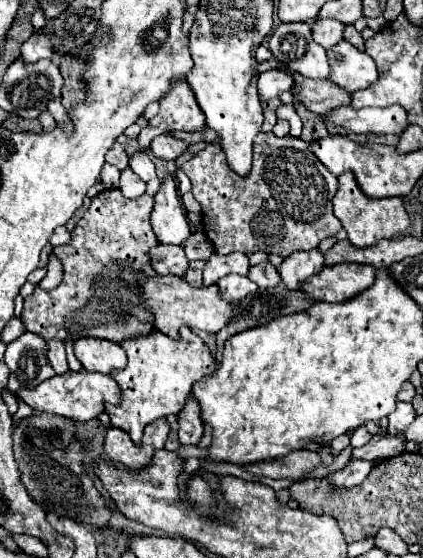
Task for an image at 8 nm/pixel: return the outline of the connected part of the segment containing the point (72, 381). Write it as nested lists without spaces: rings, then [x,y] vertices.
[[[80,369],[76,373],[68,371],[64,375],[54,375],[52,379],[40,383],[34,389],[18,391],[18,397],[24,399],[32,409],[36,409],[40,413],[54,413],[54,415],[72,417],[78,421],[90,421],[90,419],[98,419],[106,411],[106,403],[112,403],[112,405],[120,403],[122,391],[110,375],[90,373],[86,369]]]

